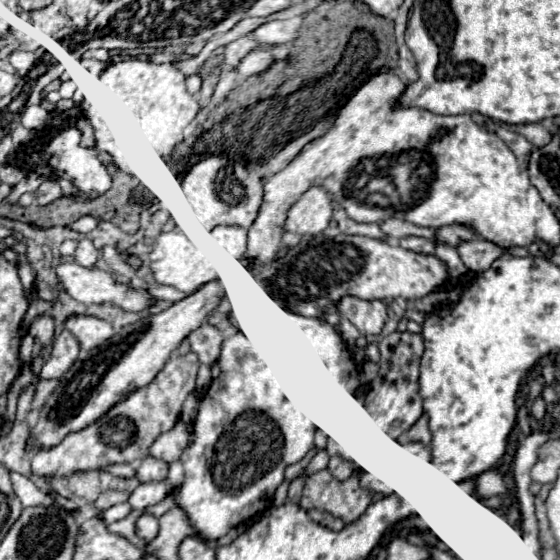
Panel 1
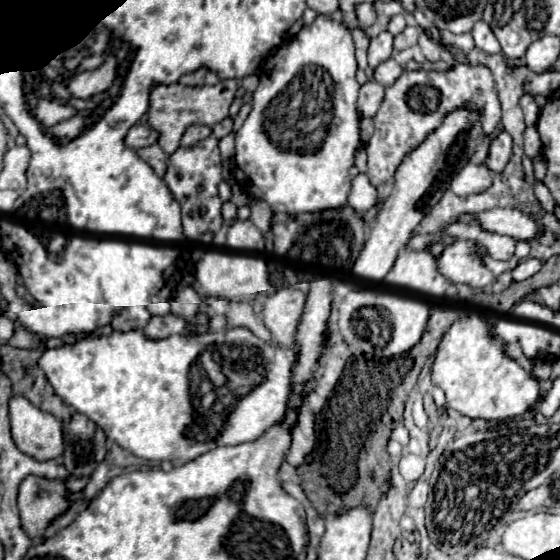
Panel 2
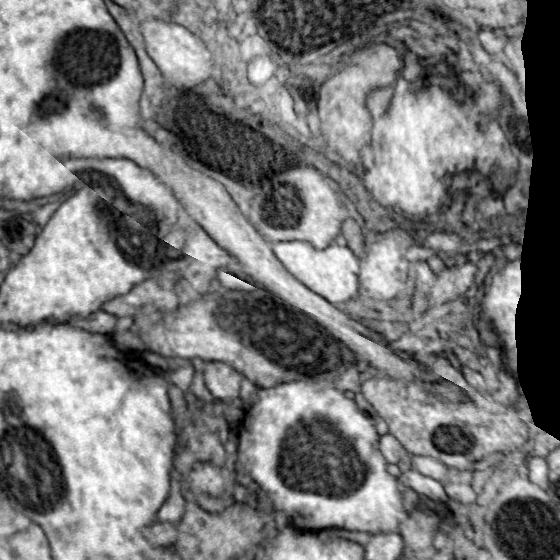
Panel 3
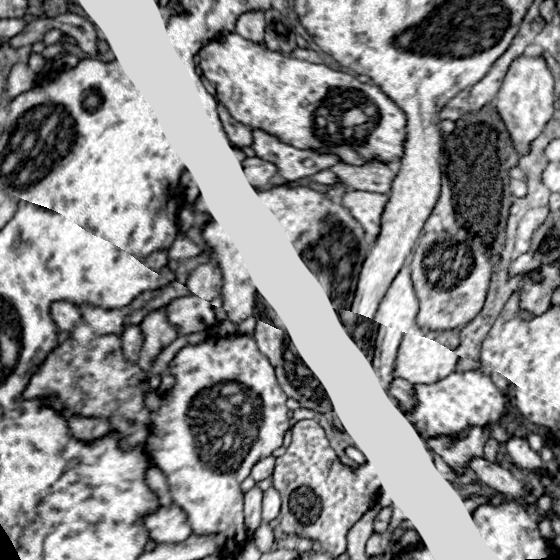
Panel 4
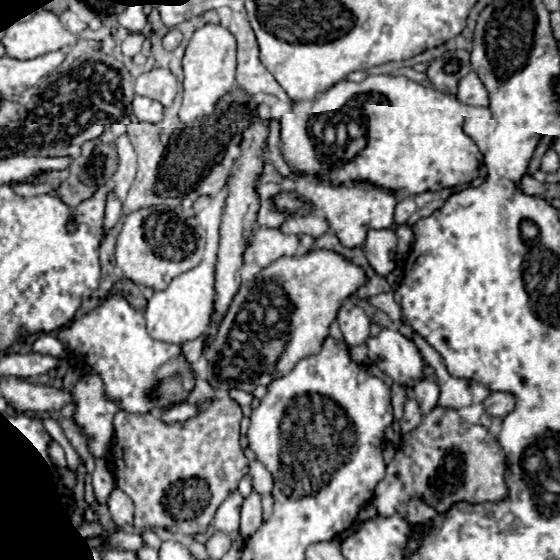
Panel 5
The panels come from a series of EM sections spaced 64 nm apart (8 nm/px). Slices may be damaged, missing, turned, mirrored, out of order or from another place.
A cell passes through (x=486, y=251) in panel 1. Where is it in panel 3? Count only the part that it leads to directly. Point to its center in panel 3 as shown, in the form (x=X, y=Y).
(x=101, y=322)

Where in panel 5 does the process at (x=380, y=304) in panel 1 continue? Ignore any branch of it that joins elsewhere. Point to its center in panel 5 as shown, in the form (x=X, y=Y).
(x=353, y=324)

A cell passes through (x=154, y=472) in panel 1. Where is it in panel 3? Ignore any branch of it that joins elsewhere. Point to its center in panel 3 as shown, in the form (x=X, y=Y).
(x=430, y=467)

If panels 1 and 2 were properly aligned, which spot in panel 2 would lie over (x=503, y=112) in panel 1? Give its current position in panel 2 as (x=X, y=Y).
(x=142, y=484)

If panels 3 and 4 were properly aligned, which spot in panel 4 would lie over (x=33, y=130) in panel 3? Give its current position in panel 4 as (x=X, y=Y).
(x=369, y=46)

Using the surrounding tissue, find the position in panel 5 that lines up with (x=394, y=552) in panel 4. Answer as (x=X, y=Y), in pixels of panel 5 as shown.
(x=78, y=493)

